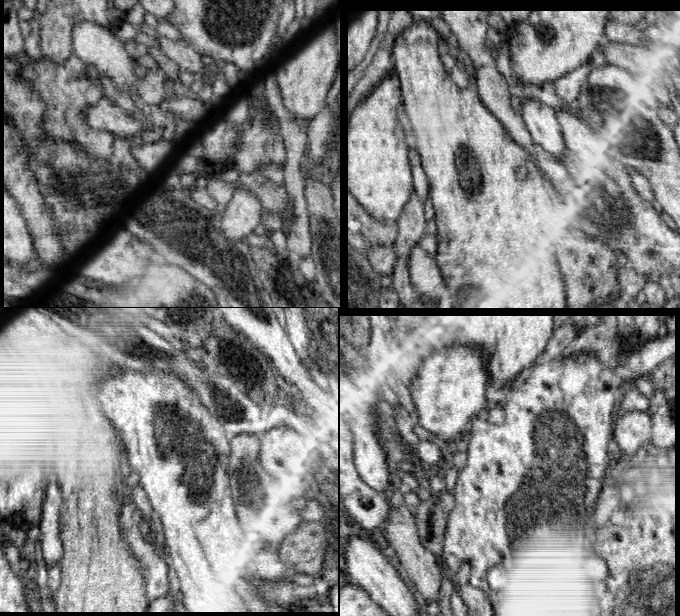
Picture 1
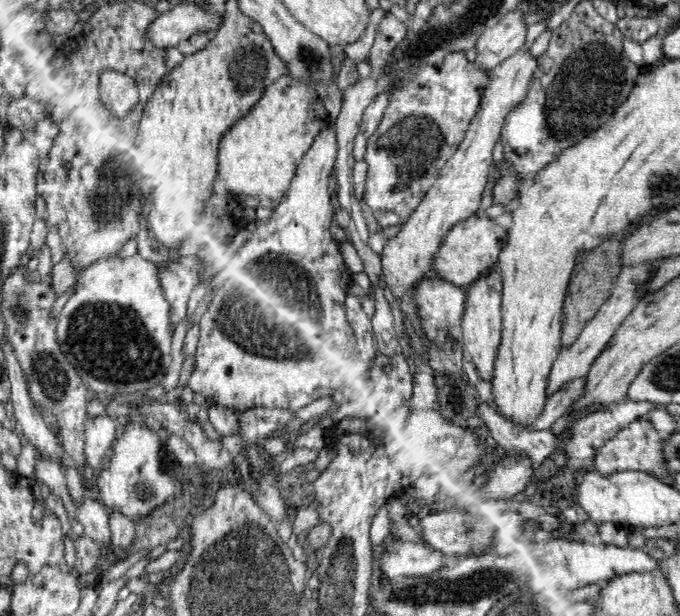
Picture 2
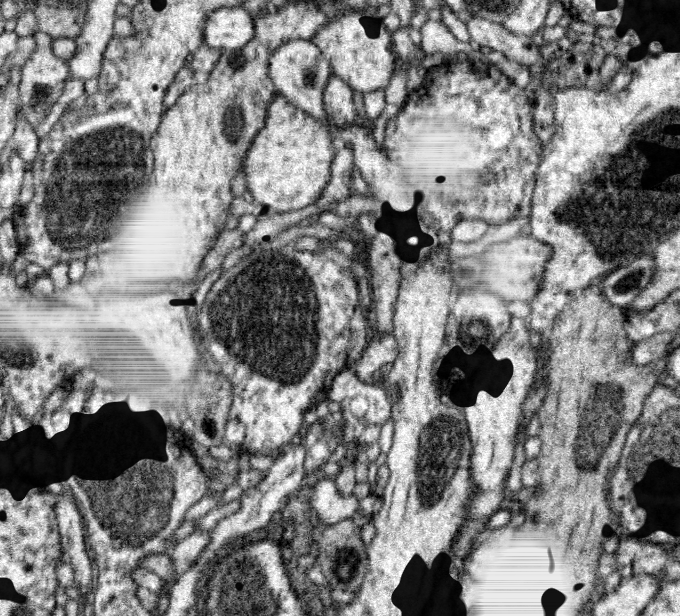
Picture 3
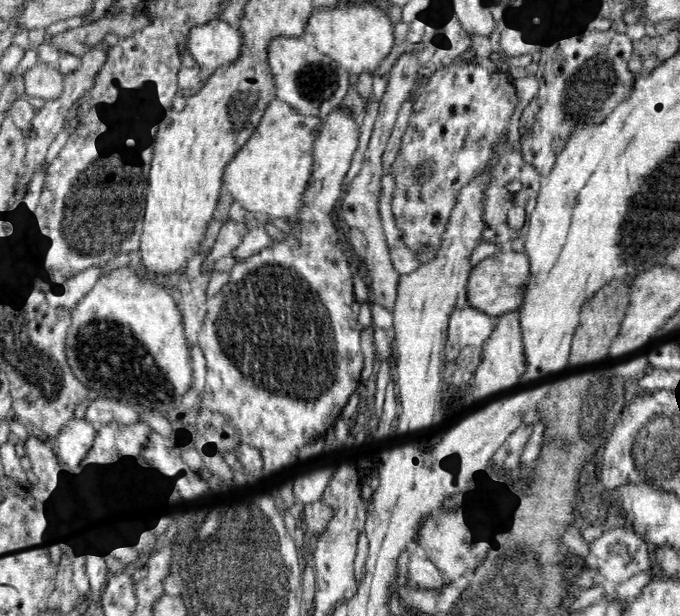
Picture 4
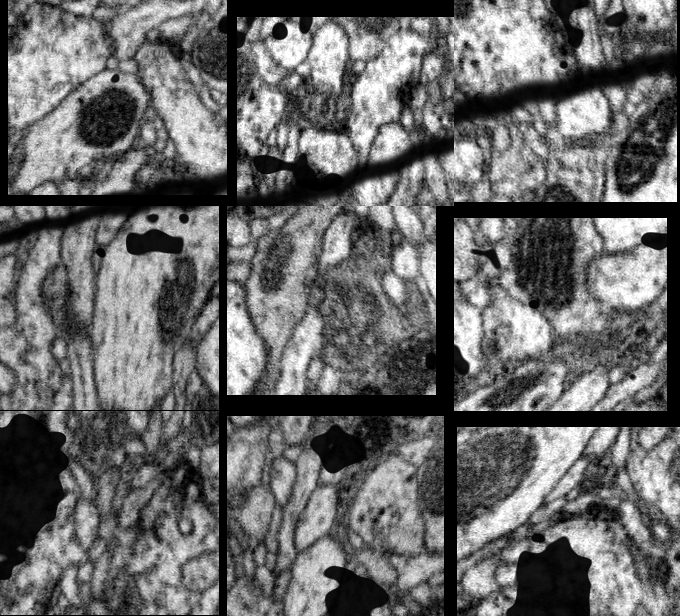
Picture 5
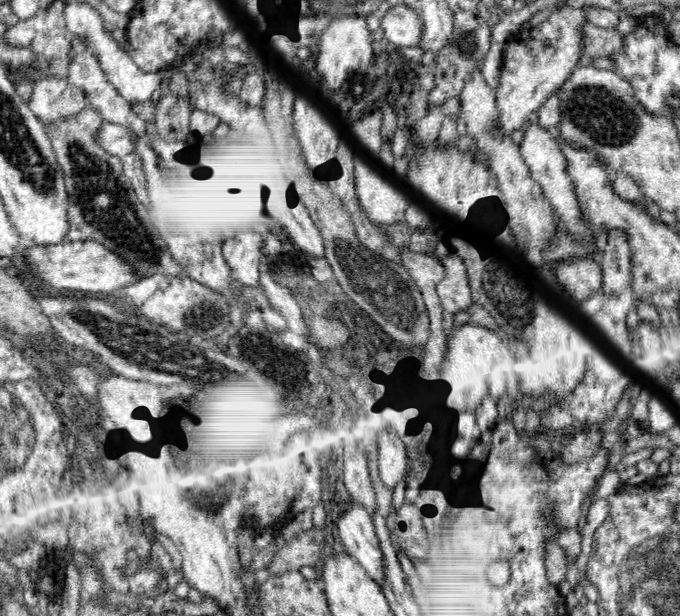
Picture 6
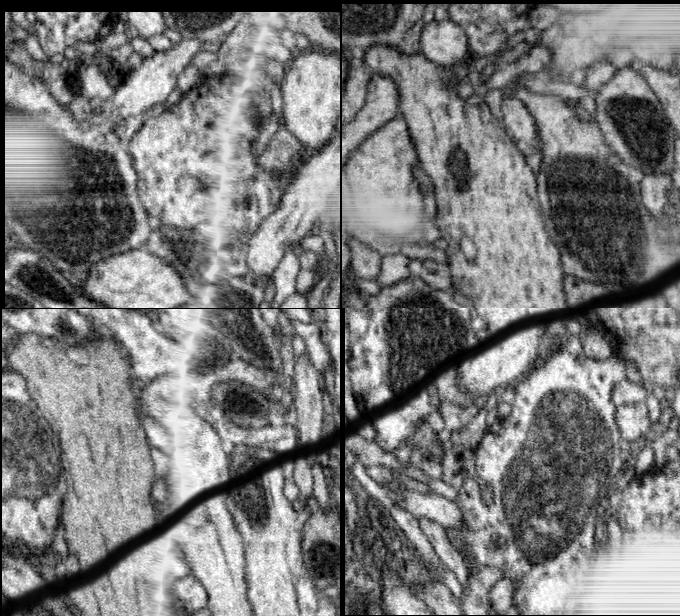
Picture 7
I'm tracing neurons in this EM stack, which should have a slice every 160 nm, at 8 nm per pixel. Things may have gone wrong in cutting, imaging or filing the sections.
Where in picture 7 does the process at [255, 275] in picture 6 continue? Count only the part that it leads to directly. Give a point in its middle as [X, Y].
[317, 175]

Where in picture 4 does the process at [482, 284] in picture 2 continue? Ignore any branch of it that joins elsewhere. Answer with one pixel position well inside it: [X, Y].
[503, 360]

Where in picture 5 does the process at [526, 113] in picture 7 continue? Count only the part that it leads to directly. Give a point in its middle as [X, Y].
[28, 349]

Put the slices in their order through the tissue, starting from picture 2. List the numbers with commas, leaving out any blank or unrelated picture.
2, 4, 3, 7, 1, 6, 5

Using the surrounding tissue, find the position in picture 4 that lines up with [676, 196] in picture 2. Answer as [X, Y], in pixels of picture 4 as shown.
[679, 218]

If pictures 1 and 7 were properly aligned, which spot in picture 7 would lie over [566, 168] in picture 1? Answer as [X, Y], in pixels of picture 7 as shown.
[560, 193]

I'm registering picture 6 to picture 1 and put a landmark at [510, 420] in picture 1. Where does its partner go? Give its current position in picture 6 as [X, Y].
[540, 399]

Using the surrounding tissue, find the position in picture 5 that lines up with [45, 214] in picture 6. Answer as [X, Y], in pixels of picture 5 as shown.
[647, 192]

